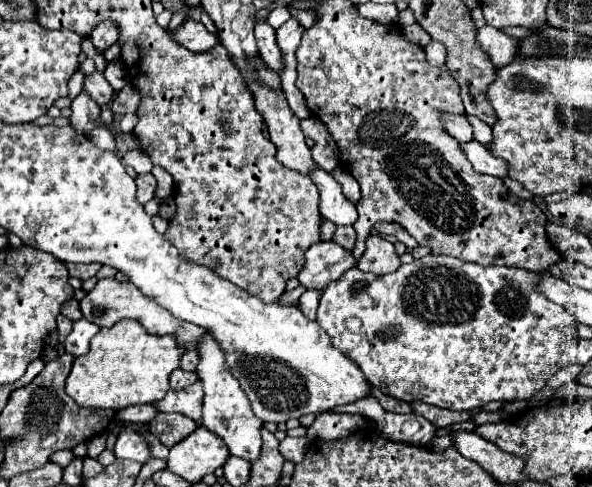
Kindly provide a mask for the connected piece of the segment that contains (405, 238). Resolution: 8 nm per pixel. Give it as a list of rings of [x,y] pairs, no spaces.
[[[377,223],[377,225],[375,225],[375,231],[381,233],[381,235],[391,235],[391,237],[395,237],[395,239],[403,243],[407,249],[417,247],[417,241],[415,241],[401,225],[397,225],[397,223]]]

